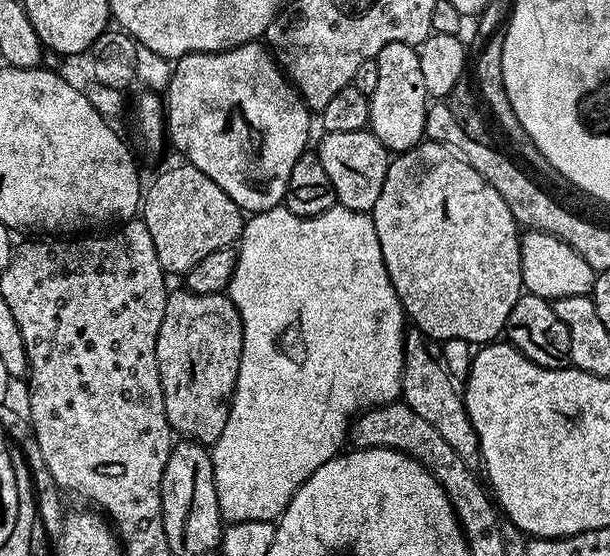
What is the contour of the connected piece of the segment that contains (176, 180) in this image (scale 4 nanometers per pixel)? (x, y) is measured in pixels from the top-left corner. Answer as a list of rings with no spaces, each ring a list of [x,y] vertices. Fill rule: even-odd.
[[[185,161],[182,167],[163,172],[150,187],[148,184],[143,195],[143,222],[151,233],[151,241],[155,241],[155,253],[166,272],[184,273],[191,269],[191,265],[203,261],[207,253],[215,253],[215,249],[220,247],[232,247],[240,240],[243,212],[235,205],[235,201],[231,201],[231,197],[227,197],[227,193],[223,193],[223,189],[219,189],[219,185],[215,185],[215,181],[211,181],[211,177],[207,177],[207,173]]]

